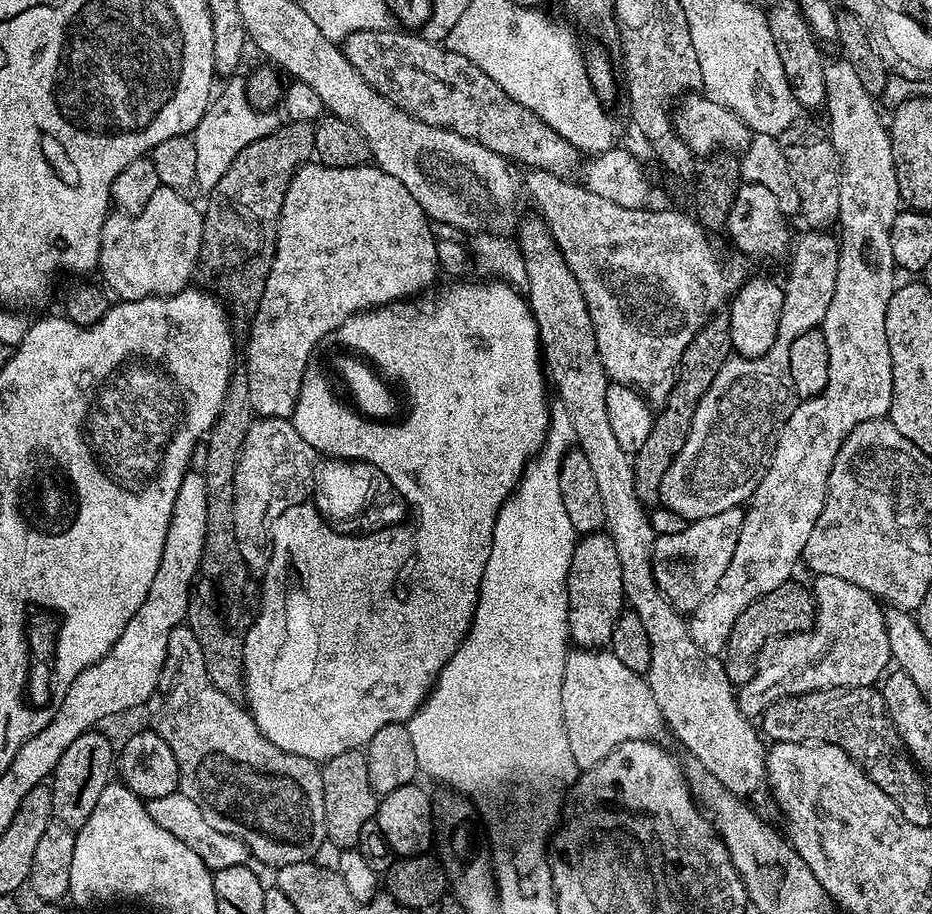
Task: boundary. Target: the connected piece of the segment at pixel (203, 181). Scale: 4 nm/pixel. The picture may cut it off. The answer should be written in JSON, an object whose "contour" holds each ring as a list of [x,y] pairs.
{"contour":[[[240,74],[233,75],[209,103],[207,111],[204,112],[199,125],[192,133],[197,151],[197,179],[196,185],[201,193],[212,192],[218,179],[233,164],[237,157],[250,142],[265,137],[280,125],[276,120],[275,111],[257,110],[248,101],[247,79]]]}

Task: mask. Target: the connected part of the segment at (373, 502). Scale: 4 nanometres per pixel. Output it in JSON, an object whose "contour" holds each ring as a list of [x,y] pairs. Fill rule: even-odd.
{"contour":[[[306,439],[302,443],[308,444],[308,450],[312,452],[313,471],[308,474],[304,495],[275,516],[271,527],[272,541],[276,538],[276,524],[280,524],[292,508],[312,508],[312,512],[316,512],[316,520],[320,520],[328,532],[344,536],[344,540],[368,540],[368,536],[380,536],[380,532],[396,532],[400,528],[414,526],[412,500],[407,500],[404,492],[396,489],[396,480],[392,480],[376,460],[340,456],[340,452],[316,448],[316,444]]]}

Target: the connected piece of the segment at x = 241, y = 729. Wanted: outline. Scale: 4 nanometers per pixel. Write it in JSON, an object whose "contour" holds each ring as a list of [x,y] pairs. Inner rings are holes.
{"contour":[[[187,623],[178,624],[170,631],[166,645],[165,662],[158,674],[156,689],[147,700],[146,710],[152,715],[151,731],[156,732],[163,738],[166,746],[170,746],[170,750],[174,750],[174,758],[178,758],[178,766],[180,767],[180,787],[178,791],[197,804],[202,818],[209,823],[210,827],[221,831],[222,834],[240,839],[248,848],[253,861],[255,859],[261,860],[262,863],[269,864],[269,869],[272,870],[282,866],[290,866],[294,862],[311,861],[315,857],[312,855],[319,850],[320,843],[323,845],[326,840],[321,765],[315,760],[307,760],[298,754],[290,754],[286,750],[274,746],[274,742],[270,742],[270,738],[266,738],[262,734],[262,730],[258,730],[258,726],[252,720],[252,713],[248,711],[247,707],[241,706],[226,694],[222,694],[222,690],[218,690],[218,686],[214,686],[210,682],[210,674],[206,674],[206,662],[202,658],[202,646],[198,646],[198,638],[194,638],[194,630],[190,630]]]}

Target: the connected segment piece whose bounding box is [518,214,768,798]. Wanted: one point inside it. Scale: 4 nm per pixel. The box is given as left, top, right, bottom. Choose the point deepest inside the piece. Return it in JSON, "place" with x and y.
{"place":[697,701]}

